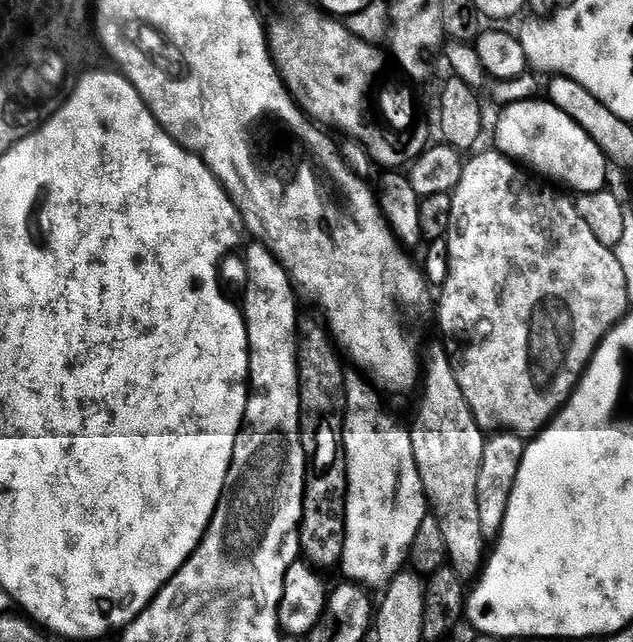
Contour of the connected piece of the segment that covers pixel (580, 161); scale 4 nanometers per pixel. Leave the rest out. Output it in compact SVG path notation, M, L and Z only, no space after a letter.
M533 100L513 102L499 111L493 147L515 163L526 164L550 181L581 196L601 193L608 167L604 151L564 111L547 101Z

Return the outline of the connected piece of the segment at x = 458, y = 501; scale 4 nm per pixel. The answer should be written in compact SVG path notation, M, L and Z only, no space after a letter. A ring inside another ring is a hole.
M425 379L423 388L418 410L428 412L428 408L444 408L444 416L448 416L448 420L413 419L410 434L415 466L419 470L421 484L425 485L425 495L438 522L440 540L448 552L451 567L461 581L475 579L486 558L486 542L478 526L475 509L476 478L486 440L453 379Z

